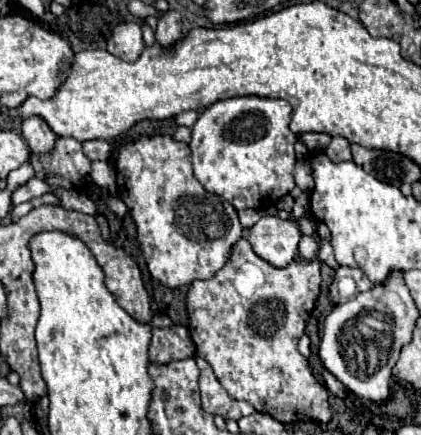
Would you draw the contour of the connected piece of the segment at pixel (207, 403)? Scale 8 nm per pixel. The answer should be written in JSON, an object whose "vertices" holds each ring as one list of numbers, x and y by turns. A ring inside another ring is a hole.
{"vertices":[[194,357,200,367,200,395,202,395,202,407,210,415,224,415,224,419,242,419,252,415,256,409,248,401,236,401,232,399,224,387,218,383,218,379,212,373,212,367,202,359]]}

